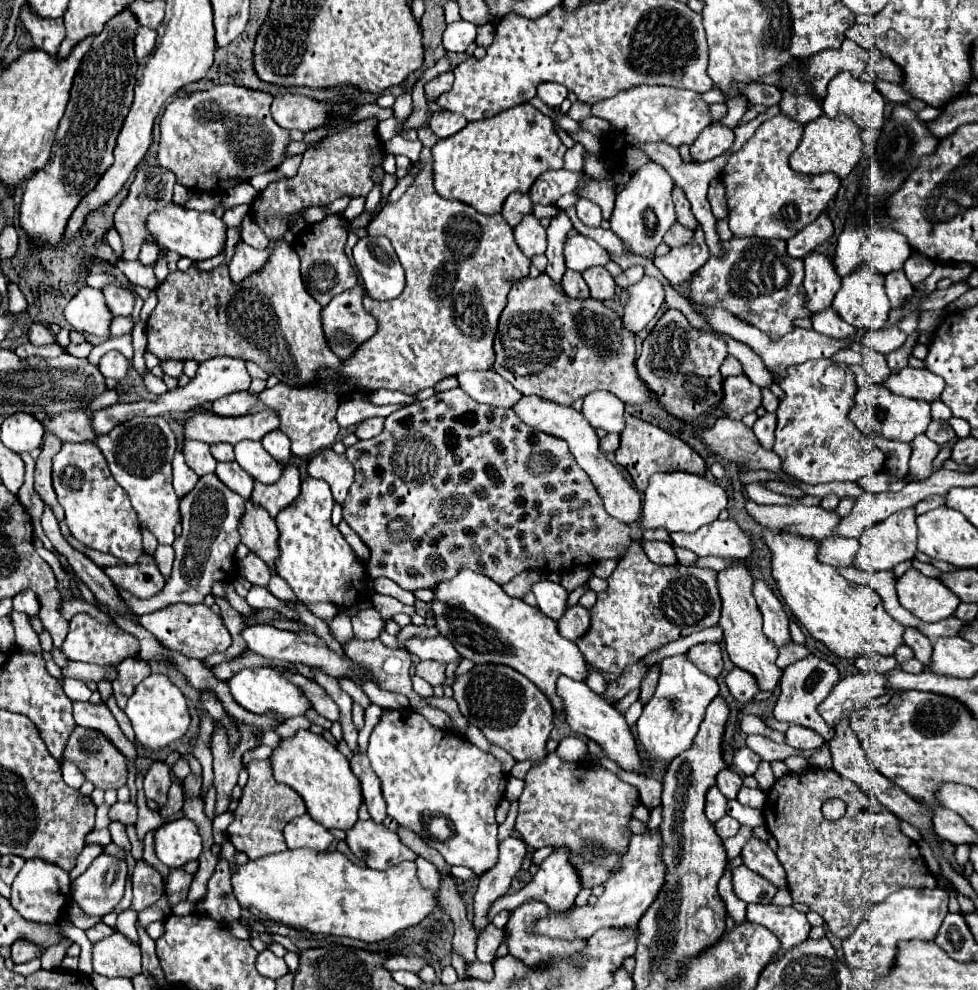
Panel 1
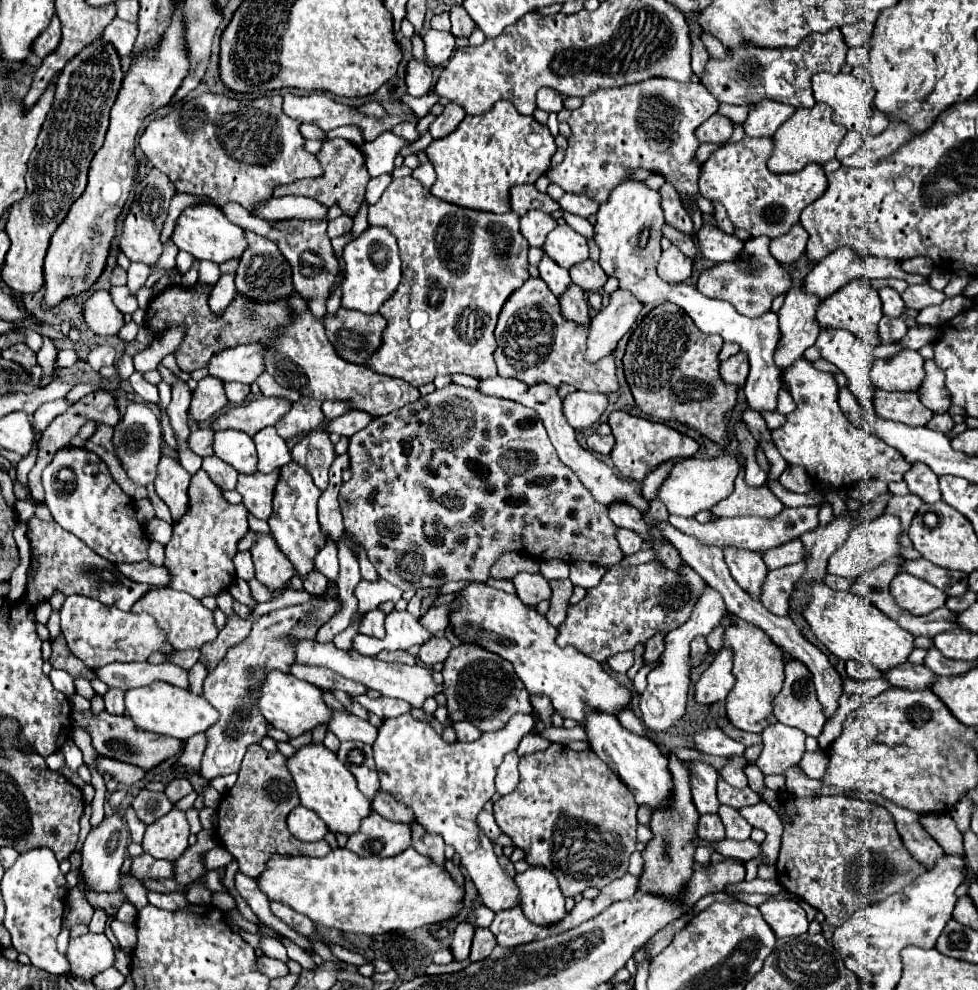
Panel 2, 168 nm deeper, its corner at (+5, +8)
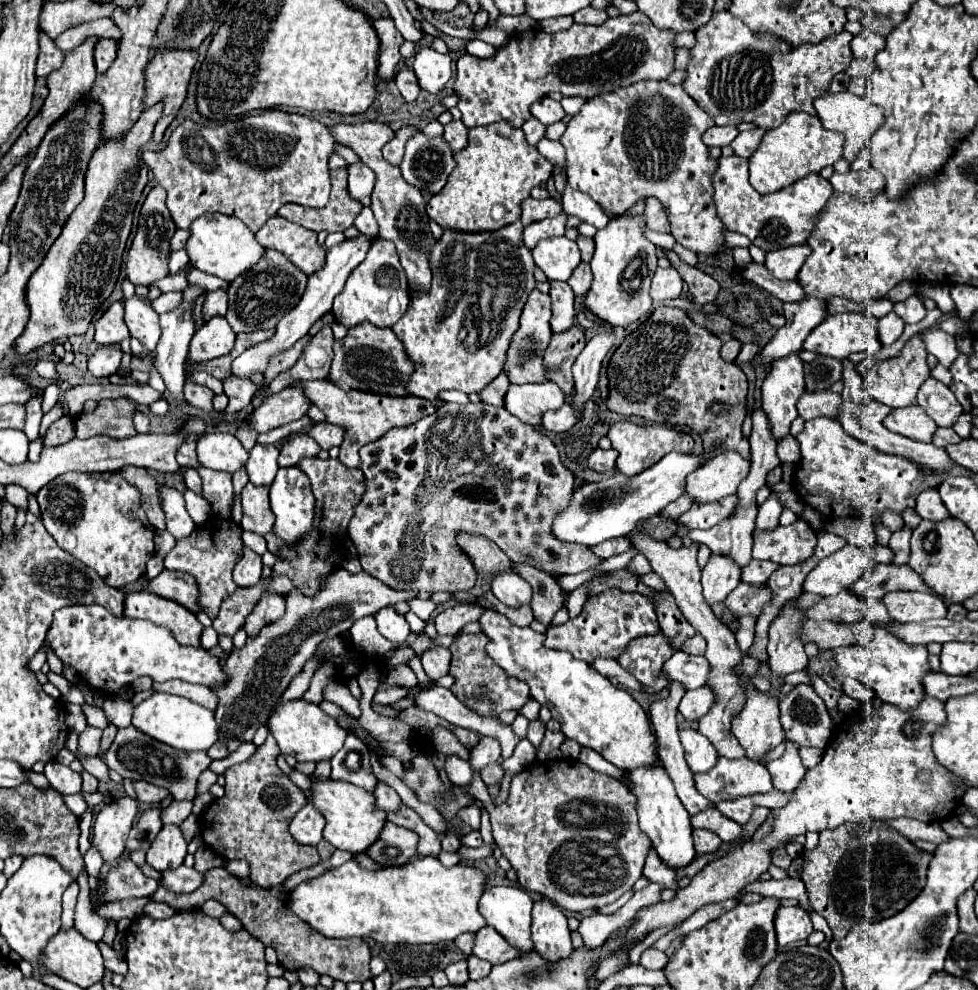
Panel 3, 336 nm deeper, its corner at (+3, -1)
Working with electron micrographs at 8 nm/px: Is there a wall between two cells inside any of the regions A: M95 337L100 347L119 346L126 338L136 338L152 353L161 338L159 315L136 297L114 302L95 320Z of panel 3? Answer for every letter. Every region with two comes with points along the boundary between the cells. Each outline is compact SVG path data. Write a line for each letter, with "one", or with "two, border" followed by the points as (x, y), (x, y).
A: two, border (122, 301), (124, 323), (131, 336)

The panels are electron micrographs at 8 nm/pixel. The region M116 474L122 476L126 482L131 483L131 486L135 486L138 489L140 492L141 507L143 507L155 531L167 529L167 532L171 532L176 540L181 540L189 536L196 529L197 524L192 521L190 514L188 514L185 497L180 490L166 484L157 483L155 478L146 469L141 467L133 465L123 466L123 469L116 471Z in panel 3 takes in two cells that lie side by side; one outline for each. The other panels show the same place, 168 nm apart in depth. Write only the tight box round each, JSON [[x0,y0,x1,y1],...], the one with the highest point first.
[[116,465,166,531],[158,483,197,540]]

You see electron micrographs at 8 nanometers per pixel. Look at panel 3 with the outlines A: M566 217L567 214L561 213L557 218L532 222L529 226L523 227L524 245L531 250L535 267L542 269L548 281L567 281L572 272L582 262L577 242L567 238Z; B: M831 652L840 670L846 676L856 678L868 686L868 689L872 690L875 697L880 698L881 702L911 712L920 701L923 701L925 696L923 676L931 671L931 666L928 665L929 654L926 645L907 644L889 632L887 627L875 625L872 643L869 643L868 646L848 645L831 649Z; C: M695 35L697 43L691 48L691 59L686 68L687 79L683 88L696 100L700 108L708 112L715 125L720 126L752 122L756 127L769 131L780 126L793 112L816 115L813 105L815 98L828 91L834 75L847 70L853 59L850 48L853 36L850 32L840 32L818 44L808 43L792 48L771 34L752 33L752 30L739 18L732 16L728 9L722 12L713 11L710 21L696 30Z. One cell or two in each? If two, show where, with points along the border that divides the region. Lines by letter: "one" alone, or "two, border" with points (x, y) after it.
A: two, border (565, 234), (542, 239), (532, 250)
B: one
C: one

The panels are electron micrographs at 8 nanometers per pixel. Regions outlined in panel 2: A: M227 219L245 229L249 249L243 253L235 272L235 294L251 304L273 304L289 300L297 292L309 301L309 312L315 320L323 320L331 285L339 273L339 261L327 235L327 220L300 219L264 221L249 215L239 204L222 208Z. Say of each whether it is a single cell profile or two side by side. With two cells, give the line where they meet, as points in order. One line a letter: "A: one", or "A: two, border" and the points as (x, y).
A: two, border (245, 231), (249, 230), (265, 236), (279, 249), (291, 269), (295, 291)

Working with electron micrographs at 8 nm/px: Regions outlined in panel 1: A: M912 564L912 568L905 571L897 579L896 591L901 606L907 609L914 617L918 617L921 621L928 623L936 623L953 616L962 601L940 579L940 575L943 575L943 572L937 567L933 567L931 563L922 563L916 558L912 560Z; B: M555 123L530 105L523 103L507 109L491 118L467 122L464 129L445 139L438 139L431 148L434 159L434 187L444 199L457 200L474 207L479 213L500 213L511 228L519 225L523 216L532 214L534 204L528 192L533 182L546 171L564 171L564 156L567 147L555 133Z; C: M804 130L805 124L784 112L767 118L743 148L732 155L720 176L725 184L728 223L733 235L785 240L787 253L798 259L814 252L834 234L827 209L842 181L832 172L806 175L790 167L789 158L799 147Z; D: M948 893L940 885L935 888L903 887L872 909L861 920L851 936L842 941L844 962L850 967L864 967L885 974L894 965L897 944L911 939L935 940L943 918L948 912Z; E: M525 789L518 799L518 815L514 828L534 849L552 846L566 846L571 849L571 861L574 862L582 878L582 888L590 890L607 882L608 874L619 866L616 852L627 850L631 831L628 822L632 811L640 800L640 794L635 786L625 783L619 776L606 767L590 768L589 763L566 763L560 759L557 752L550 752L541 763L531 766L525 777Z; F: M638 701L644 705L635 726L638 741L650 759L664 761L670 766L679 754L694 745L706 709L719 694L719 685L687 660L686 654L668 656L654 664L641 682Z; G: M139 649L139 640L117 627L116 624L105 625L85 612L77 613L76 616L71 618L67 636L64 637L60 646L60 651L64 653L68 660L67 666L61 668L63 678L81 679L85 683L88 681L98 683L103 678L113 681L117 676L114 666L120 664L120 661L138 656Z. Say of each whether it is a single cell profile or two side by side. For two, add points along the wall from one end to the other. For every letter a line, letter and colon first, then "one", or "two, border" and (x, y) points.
A: two, border (912, 568), (920, 570), (927, 576), (939, 578)
B: two, border (527, 194), (517, 191), (511, 192), (502, 203), (500, 212)
C: two, border (826, 211), (803, 226), (786, 242)
D: one
E: one
F: two, border (659, 663), (659, 678), (656, 688), (644, 706)
G: two, border (68, 660), (83, 660), (113, 667)

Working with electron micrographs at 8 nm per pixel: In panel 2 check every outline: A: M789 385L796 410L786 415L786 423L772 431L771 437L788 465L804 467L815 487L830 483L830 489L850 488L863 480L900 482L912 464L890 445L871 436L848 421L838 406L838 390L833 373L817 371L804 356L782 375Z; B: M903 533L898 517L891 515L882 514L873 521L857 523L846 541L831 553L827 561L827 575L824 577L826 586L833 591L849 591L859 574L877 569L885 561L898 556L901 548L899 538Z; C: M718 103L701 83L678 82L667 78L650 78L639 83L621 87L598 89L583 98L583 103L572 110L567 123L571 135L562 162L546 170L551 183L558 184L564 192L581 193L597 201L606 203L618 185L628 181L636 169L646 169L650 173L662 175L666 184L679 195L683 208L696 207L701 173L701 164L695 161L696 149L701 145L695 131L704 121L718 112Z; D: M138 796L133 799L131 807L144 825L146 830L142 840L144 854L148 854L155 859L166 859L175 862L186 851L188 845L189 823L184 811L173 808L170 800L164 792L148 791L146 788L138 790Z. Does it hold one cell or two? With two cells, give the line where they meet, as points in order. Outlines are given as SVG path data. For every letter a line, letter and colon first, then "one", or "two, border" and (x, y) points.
A: one
B: two, border (827, 573), (841, 576), (854, 579)
C: one
D: two, border (173, 808), (159, 818), (146, 826)

